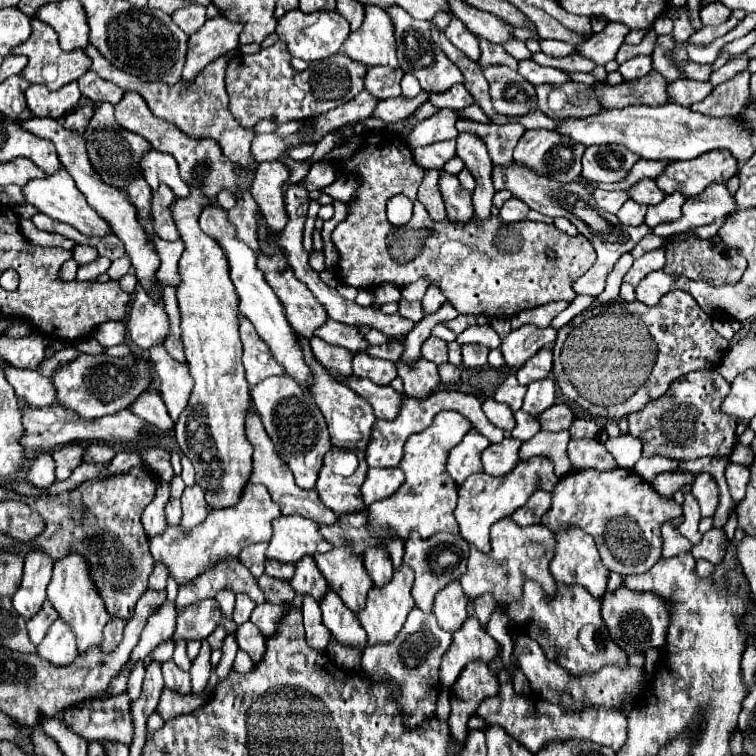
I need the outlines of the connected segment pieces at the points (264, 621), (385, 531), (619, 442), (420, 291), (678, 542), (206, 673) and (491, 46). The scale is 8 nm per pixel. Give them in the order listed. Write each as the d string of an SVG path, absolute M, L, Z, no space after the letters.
M264 602L264 604L258 604L258 606L252 610L250 622L256 624L264 636L270 636L282 616L284 616L282 606L276 606L276 604L272 604L272 602Z
M446 410L434 418L434 422L418 434L412 434L404 448L404 458L400 468L405 474L405 481L400 490L380 502L374 502L366 508L368 532L380 540L388 536L398 536L400 540L408 538L408 532L418 532L422 538L430 538L438 532L458 532L458 522L454 518L456 508L456 484L446 470L446 460L450 450L464 438L472 424L452 410Z
M630 434L609 437L604 445L622 468L633 470L636 462L642 457L641 440Z
M418 278L416 282L402 288L402 298L406 298L406 300L422 300L428 286L430 286L428 278Z
M678 516L674 520L668 520L662 524L662 556L664 558L674 558L676 554L682 554L682 552L688 552L692 548L692 544L678 532L678 524L682 524L684 516Z
M204 640L202 644L202 650L198 654L198 658L192 662L192 668L190 668L190 678L192 678L192 692L202 692L208 678L210 678L210 646L208 642Z
M478 38L478 42L480 42L480 52L482 52L482 54L480 54L480 60L478 60L480 66L504 64L504 66L508 66L508 68L512 68L512 70L518 68L518 62L516 62L500 44L486 42L486 40L482 40L482 38Z

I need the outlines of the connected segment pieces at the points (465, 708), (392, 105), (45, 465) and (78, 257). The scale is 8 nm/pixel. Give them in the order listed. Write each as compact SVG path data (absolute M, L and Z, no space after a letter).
M470 662L452 686L450 694L450 734L458 744L466 740L468 720L486 696L498 694L498 676L486 662Z
M420 92L412 100L408 100L404 96L380 100L378 106L376 106L376 110L372 112L372 118L380 118L382 122L400 122L400 120L408 118L426 100L428 100L428 94L424 94L424 92Z
M40 452L32 462L28 462L28 466L24 468L26 478L36 486L36 488L48 488L56 482L54 476L56 470L56 462L52 462L52 456L48 452Z
M78 244L72 252L74 252L74 260L76 260L80 266L92 262L92 260L98 256L98 252L96 252L92 246L84 246L84 244Z

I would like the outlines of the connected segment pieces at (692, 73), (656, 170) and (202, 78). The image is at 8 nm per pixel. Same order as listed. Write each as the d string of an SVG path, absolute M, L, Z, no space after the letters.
M684 62L684 64L676 64L686 78L690 80L708 80L712 66L710 64L696 64L696 62Z
M638 160L636 166L632 166L632 172L628 174L628 178L624 178L624 182L616 182L616 184L594 184L594 188L602 188L602 190L628 190L632 184L636 184L638 180L646 178L656 178L660 176L660 172L664 170L668 162L652 162L652 160Z
M88 46L86 54L92 58L92 70L100 78L118 84L122 90L138 92L146 100L146 104L154 116L158 116L166 122L172 122L190 138L212 138L212 140L216 140L220 144L224 156L228 160L232 160L234 164L238 164L242 170L252 170L258 166L256 160L252 158L252 152L250 152L252 138L256 136L254 130L240 126L228 110L228 94L224 90L224 72L226 72L226 64L228 64L226 58L216 58L216 62L210 62L192 82L180 80L176 86L166 86L164 82L144 82L136 76L124 74L122 70L116 70L94 46Z

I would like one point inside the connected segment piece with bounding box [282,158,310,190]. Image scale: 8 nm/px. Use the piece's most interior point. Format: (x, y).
(298, 170)

